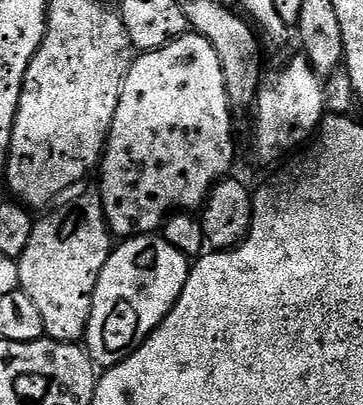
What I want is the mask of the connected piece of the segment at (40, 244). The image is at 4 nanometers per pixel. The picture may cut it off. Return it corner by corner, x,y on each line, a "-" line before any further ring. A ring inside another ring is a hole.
87,186
72,187
69,194
36,219
29,246
18,258
19,287
37,305
41,322
45,322
46,339
66,344
86,337
97,278
101,278
101,270
113,251
101,194
94,187
83,187

